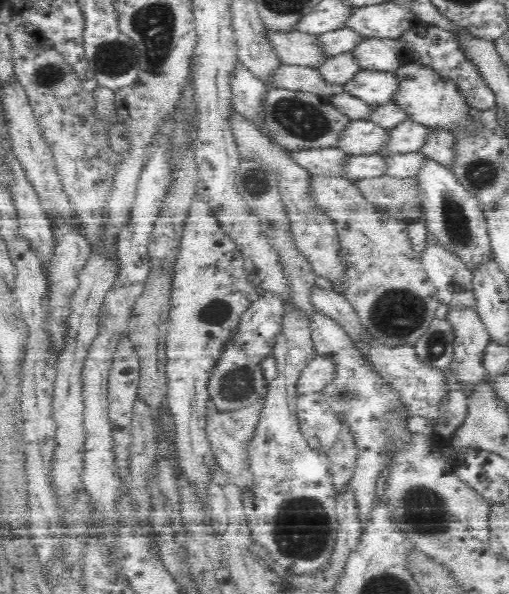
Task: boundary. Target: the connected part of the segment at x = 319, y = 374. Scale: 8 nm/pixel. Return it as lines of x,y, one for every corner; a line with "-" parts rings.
315,353
314,359
308,361
300,379
297,390
300,394
312,391
322,392
338,375
338,364
331,354

